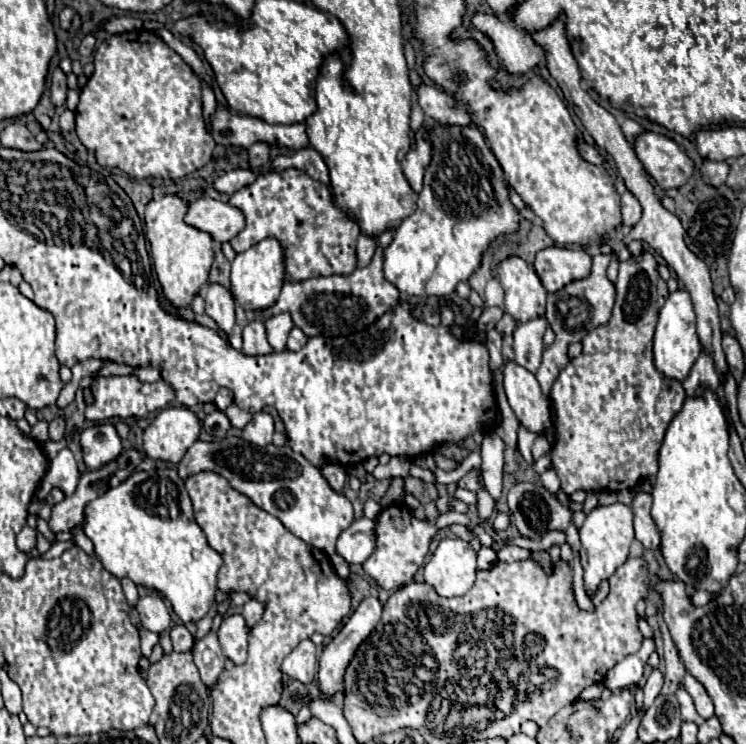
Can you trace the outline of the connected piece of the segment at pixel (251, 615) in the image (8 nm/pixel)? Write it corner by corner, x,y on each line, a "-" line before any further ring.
256,600
246,602
244,608
242,608
242,616
244,616
244,620
246,620
246,626
248,626
248,628
254,628
254,626
260,622
262,612
264,612
264,604
258,604

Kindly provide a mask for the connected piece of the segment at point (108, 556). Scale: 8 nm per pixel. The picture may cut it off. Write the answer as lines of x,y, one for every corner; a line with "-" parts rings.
174,468
136,472
118,488
110,488
110,492
104,492
86,504
86,520
82,528
94,544
94,554
100,558
108,572
118,578
128,576
134,584
158,590
168,598
182,622
198,622
208,614
216,594
216,574
222,566
222,556
208,546
202,528
192,516
192,502
184,488
184,480

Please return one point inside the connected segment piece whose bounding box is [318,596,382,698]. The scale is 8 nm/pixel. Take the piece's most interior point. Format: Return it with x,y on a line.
340,651

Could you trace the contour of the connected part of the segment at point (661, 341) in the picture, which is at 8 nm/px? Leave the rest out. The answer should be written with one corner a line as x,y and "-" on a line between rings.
676,290
674,294
668,296
664,308
660,310
660,318
654,332
654,366
668,380
684,382
700,352
702,348
696,334
696,316
694,316
690,296
686,290

